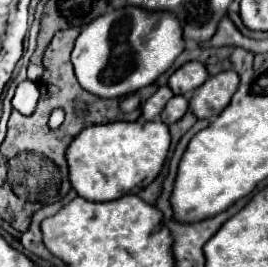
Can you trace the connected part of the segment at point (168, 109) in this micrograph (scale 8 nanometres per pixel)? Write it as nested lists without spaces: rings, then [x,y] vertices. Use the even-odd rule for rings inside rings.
[[[175,95],[175,97],[171,97],[171,101],[167,101],[167,105],[165,105],[163,113],[161,113],[161,121],[171,125],[171,123],[179,121],[185,115],[187,109],[189,109],[187,97],[185,95]]]

